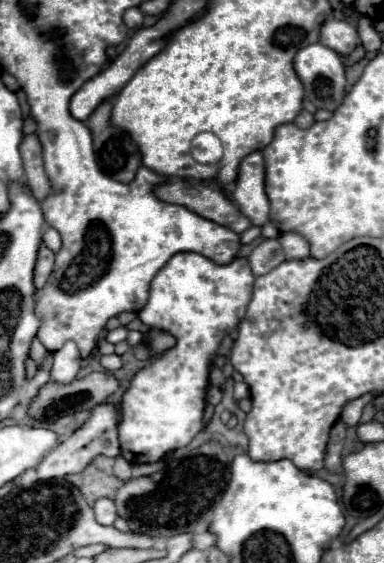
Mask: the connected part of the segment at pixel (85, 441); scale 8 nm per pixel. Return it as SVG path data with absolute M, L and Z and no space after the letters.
M112 403L96 405L94 411L90 413L90 417L84 421L84 425L78 427L68 439L64 439L54 451L50 451L46 455L46 459L42 459L42 463L38 465L38 477L40 479L66 477L66 475L72 475L72 473L80 473L98 455L118 457L120 455L120 445L118 445L116 427L118 427L118 411L116 411L116 407Z

